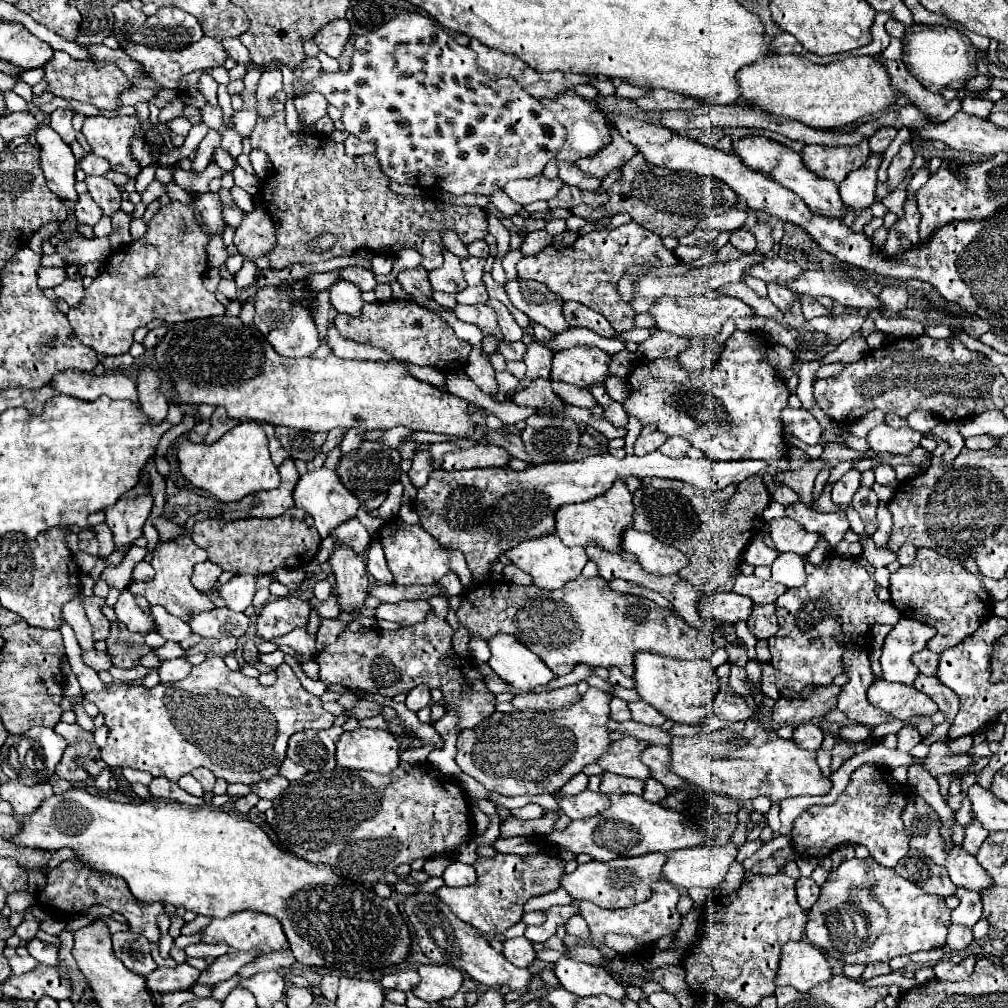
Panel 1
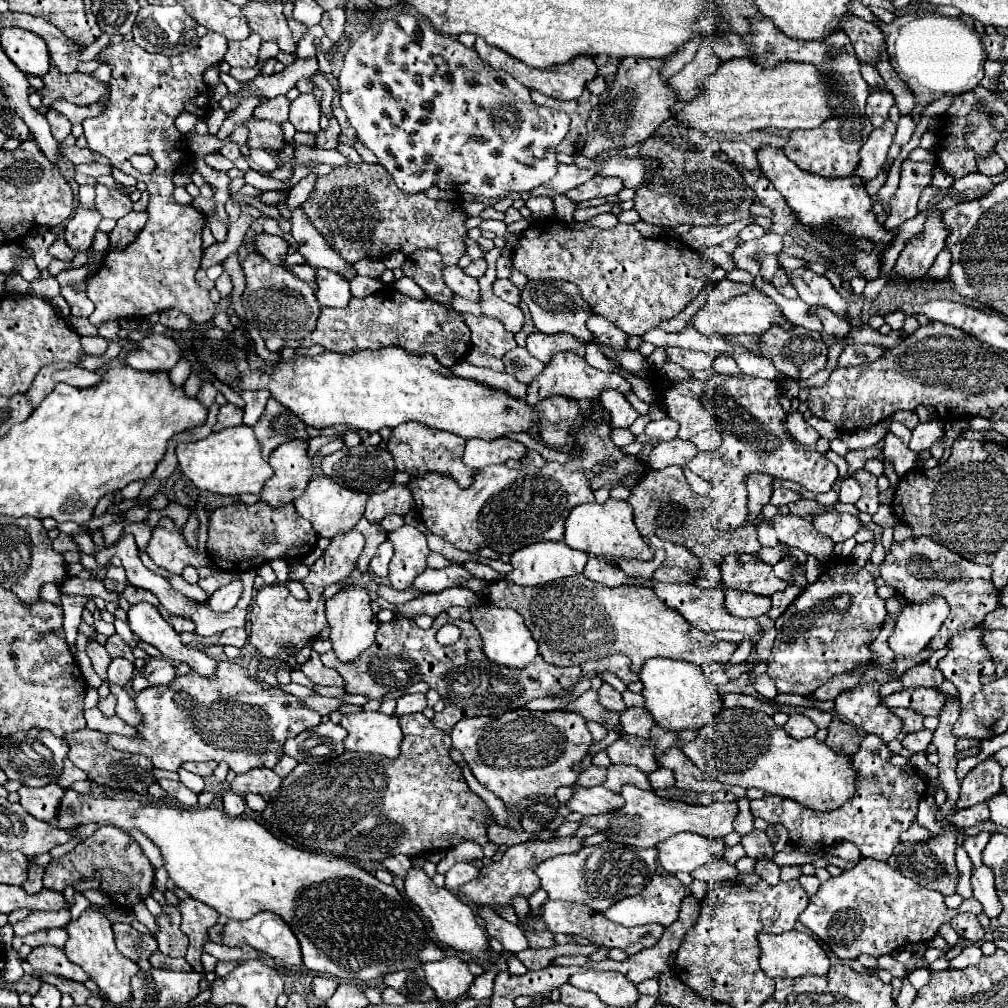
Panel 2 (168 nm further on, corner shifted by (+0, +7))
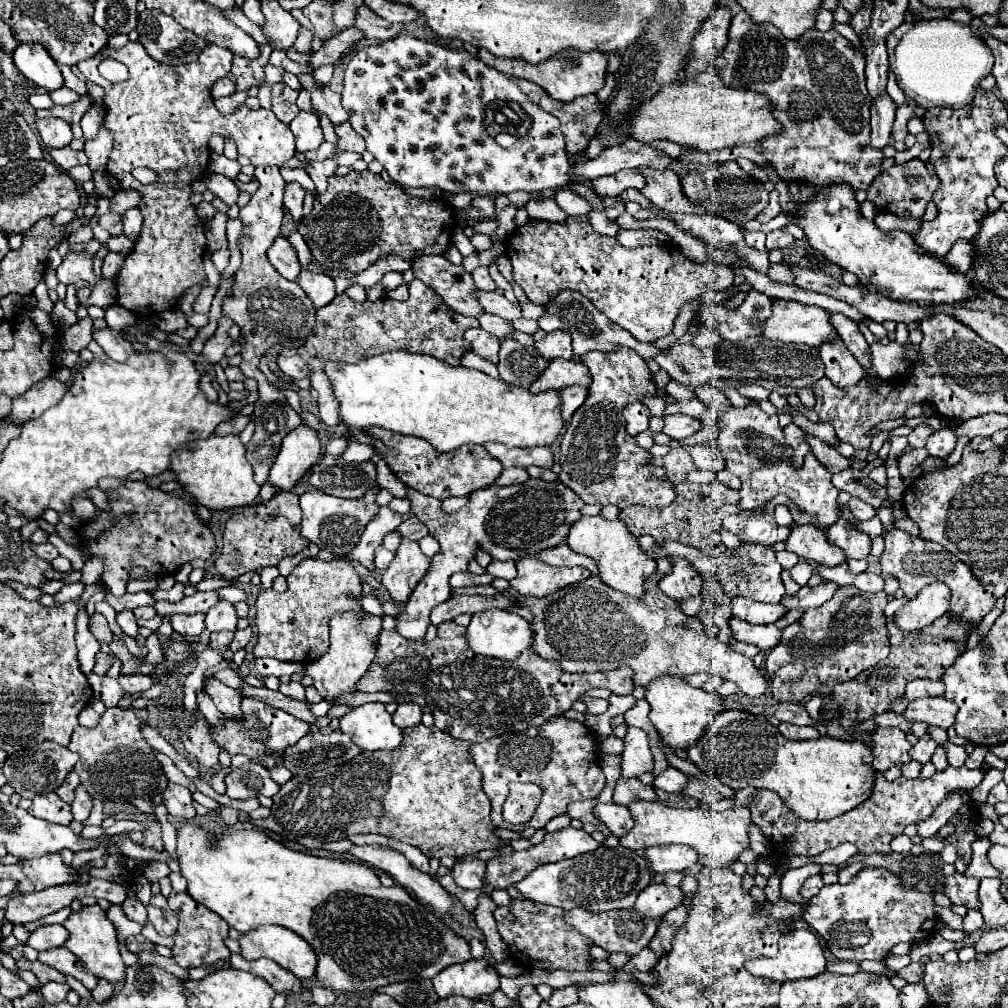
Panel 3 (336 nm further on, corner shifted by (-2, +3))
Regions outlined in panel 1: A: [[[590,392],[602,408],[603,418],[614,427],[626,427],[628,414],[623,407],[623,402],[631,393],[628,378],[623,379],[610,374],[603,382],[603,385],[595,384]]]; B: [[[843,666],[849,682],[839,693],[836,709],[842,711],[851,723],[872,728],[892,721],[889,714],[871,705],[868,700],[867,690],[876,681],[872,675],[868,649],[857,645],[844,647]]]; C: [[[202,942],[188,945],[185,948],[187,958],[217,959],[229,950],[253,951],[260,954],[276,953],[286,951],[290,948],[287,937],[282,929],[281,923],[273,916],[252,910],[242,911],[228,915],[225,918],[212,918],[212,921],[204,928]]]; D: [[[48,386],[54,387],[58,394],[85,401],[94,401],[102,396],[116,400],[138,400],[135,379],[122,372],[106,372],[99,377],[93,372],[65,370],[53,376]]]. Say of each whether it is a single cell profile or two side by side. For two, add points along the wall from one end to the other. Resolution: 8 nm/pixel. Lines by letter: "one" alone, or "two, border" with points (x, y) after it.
A: two, border (603, 384), (606, 391), (622, 404)
B: one
C: two, border (201, 942), (224, 942), (230, 949)
D: one

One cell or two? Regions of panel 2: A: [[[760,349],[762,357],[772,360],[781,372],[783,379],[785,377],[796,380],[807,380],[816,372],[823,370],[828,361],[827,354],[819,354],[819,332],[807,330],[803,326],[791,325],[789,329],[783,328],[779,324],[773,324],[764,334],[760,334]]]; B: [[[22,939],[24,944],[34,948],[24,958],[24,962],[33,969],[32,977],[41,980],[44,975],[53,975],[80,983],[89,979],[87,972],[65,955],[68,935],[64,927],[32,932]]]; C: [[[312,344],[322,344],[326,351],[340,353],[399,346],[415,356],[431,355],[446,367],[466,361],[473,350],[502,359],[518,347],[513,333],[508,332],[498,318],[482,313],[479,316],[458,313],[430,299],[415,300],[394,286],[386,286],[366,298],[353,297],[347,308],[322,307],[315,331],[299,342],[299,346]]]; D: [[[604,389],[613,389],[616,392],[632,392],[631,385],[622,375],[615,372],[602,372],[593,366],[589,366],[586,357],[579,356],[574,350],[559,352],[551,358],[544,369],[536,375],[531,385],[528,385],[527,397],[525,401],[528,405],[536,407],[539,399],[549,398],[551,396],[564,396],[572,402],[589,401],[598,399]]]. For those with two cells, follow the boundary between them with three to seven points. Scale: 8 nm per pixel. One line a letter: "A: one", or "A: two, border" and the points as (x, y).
A: one
B: two, border (34, 949), (38, 945), (54, 945), (63, 949)
C: two, border (460, 313), (460, 317), (470, 332), (470, 341), (473, 349)
D: one

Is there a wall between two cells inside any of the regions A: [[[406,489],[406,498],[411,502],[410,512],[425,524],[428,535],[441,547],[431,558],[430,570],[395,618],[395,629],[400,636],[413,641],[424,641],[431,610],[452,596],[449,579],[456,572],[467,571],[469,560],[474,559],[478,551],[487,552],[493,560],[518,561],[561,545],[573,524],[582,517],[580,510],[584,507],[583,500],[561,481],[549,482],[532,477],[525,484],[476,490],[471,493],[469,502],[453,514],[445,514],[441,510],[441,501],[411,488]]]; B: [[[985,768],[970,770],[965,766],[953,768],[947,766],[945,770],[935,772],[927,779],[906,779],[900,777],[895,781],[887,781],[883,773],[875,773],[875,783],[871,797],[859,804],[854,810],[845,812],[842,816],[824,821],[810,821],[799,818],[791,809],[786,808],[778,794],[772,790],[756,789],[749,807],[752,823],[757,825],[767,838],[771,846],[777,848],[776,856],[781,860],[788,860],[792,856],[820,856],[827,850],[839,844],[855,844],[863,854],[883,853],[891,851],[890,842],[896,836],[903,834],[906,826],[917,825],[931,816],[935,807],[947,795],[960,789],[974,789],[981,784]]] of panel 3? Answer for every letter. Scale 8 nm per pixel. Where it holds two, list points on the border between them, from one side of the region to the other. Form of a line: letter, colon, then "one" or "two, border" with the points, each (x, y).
A: one
B: one

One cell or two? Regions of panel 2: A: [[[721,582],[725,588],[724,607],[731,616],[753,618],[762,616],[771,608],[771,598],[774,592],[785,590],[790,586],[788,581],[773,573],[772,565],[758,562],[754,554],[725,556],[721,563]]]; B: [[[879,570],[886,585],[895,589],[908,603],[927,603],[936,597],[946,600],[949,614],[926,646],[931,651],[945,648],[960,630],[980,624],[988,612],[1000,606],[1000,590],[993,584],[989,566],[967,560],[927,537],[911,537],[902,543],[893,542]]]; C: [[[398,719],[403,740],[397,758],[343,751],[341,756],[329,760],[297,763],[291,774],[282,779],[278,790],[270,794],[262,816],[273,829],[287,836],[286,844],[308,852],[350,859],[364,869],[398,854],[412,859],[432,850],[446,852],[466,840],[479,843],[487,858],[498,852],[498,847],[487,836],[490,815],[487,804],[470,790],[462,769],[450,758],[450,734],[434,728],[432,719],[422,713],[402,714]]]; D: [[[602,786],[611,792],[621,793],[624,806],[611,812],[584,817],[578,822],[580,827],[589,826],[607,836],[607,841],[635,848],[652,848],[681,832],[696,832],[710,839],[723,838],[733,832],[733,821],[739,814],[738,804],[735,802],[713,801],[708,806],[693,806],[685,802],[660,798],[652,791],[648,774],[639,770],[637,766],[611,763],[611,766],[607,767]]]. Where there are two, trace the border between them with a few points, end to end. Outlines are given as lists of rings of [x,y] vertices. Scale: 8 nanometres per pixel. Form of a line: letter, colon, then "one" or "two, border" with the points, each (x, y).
A: two, border (727, 588), (751, 591), (769, 597)
B: one
C: one
D: two, border (651, 790), (641, 789), (636, 785), (627, 783), (620, 788), (620, 792)

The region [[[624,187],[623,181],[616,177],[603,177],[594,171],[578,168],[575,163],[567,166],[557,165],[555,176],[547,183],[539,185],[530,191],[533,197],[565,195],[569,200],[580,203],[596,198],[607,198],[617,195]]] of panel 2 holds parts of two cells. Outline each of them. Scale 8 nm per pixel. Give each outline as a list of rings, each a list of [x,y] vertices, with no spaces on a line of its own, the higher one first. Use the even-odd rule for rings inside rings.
[[[575,163],[567,166],[565,164],[557,165],[557,172],[555,176],[548,180],[547,183],[539,185],[530,191],[533,197],[550,196],[554,198],[557,195],[564,195],[567,190],[577,188],[581,184],[591,180],[596,175],[594,171],[588,171],[585,168],[578,168]]]
[[[593,176],[591,180],[572,188],[565,192],[565,196],[575,203],[580,203],[596,198],[607,198],[607,196],[617,195],[624,187],[623,181],[616,177]]]

